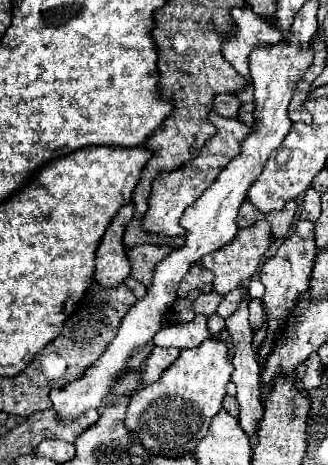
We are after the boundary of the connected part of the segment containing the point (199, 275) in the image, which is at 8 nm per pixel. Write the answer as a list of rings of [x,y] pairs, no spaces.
[[[192,264],[188,273],[181,280],[180,286],[178,286],[178,290],[176,290],[176,296],[178,296],[178,298],[186,298],[190,290],[200,288],[202,282],[204,282],[204,284],[210,284],[212,280],[214,280],[214,274],[212,274],[212,272],[204,270],[200,264]]]

